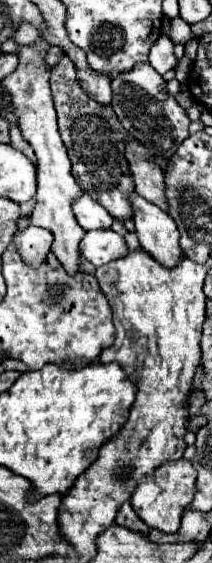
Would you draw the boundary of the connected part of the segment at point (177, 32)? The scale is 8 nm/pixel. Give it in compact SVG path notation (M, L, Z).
M180 16L172 20L172 34L170 34L170 40L172 40L174 44L178 44L178 42L184 44L184 42L188 42L192 36L194 36L194 34L190 32L190 24L186 24Z

